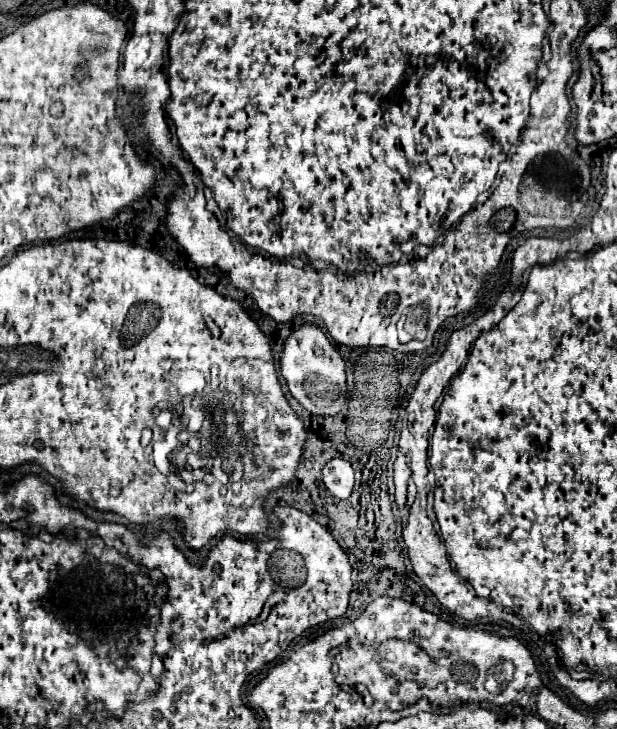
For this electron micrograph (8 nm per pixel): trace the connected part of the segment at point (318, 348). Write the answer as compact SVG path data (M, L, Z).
M302 324L292 330L292 334L284 340L282 358L280 358L280 374L284 376L290 394L312 414L318 416L334 416L342 410L346 402L346 374L344 360L338 350L330 344L326 334L316 324Z

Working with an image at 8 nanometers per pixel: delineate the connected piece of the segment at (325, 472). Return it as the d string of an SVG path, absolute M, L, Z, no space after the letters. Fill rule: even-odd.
M332 458L324 464L322 468L322 480L324 486L340 500L348 498L354 486L354 470L348 460L342 458Z

